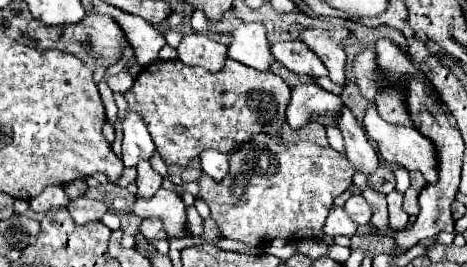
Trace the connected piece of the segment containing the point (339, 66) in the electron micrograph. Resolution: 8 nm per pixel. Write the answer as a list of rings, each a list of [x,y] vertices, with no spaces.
[[[303,28],[301,40],[321,58],[321,62],[329,70],[329,78],[337,84],[345,84],[345,50],[341,44],[337,44],[329,30],[323,28]]]

